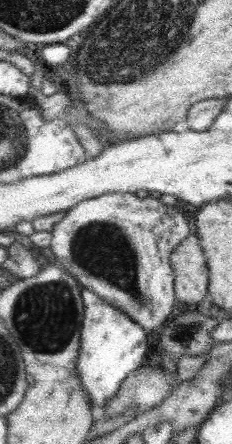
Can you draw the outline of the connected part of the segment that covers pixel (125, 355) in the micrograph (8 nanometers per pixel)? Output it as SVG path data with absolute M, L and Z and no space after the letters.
M82 289L84 321L81 329L80 355L76 367L80 383L88 394L90 403L103 408L111 397L115 397L119 385L148 360L149 342L143 327L140 327L128 314L107 304L100 296Z

